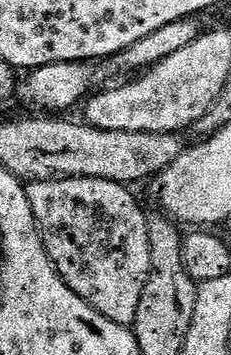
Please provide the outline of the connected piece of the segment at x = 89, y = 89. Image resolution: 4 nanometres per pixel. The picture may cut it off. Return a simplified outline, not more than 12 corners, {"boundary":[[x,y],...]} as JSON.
{"boundary":[[194,18],[168,22],[103,61],[35,68],[24,96],[63,113],[94,91],[196,42]]}

